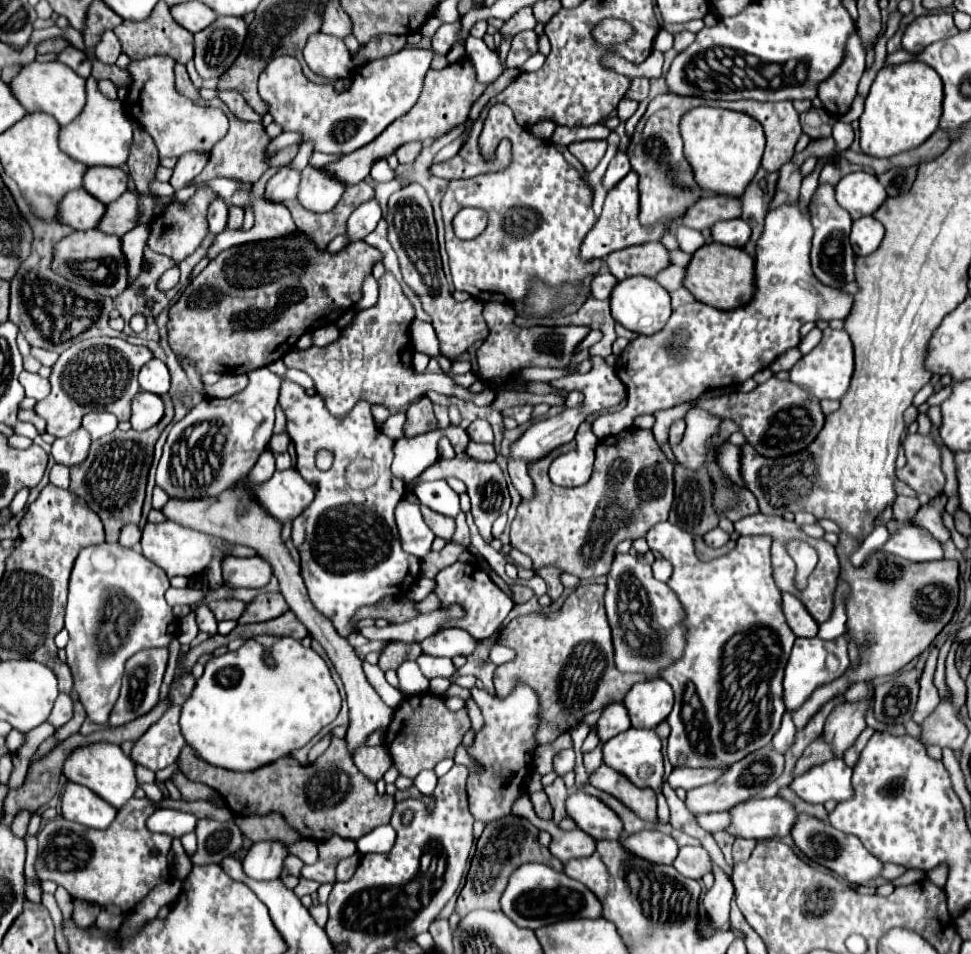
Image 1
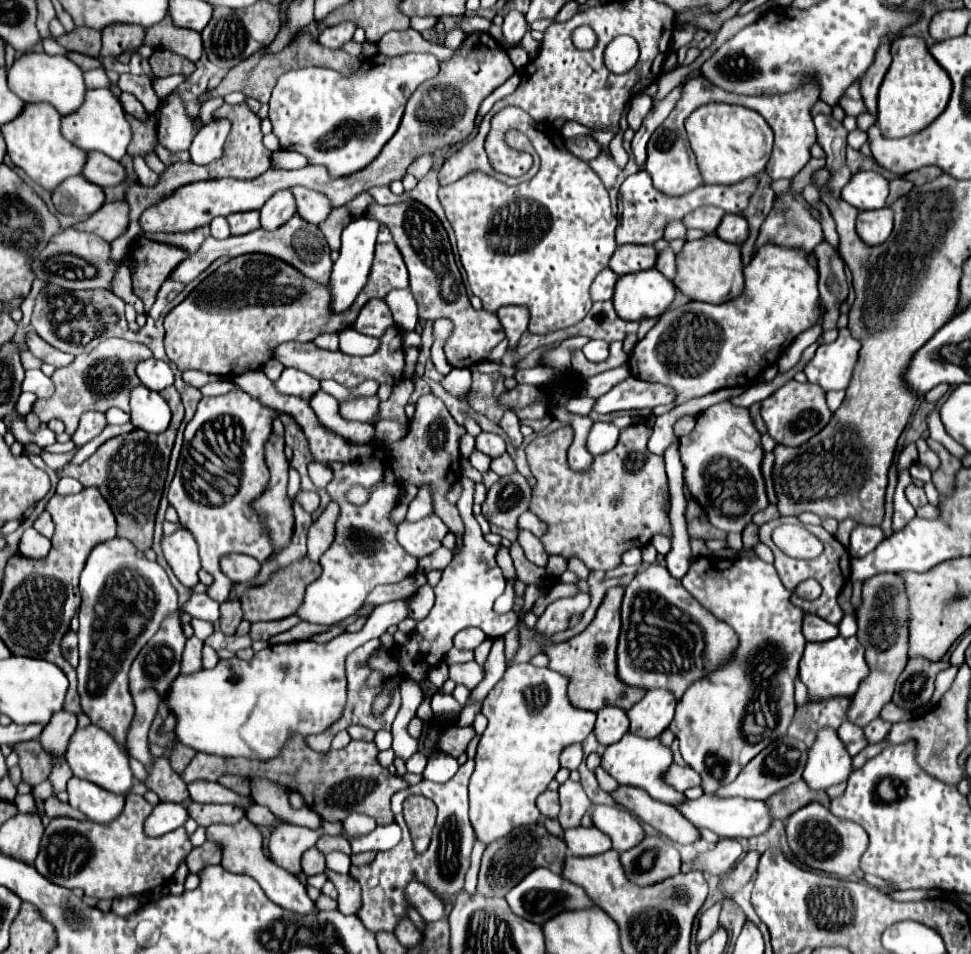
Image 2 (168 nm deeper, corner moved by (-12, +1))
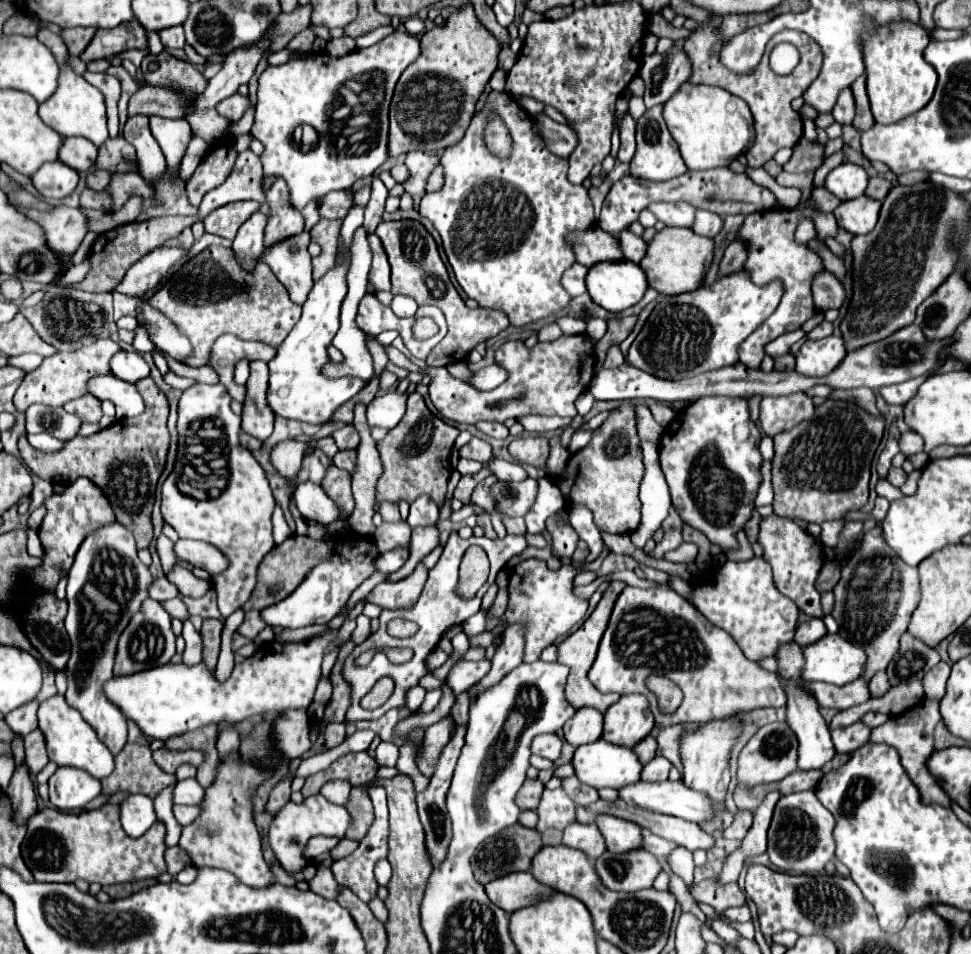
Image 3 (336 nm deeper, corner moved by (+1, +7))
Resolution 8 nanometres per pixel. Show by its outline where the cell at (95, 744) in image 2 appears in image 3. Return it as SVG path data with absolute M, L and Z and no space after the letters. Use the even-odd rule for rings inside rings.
M56 694L40 704L38 710L38 728L44 734L48 756L58 766L74 766L80 770L86 770L94 778L106 778L114 770L114 756L108 752L108 748L98 740L96 732L86 724L86 720L80 716L78 710L66 704L64 696Z

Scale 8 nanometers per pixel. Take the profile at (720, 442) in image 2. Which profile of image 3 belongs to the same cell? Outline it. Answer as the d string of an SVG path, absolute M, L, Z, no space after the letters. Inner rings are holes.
M708 396L700 398L694 404L686 406L680 414L676 414L674 422L664 430L660 438L660 466L666 476L672 506L680 514L682 522L700 530L708 536L708 540L720 546L722 552L738 550L736 532L744 528L744 524L752 518L754 498L758 486L762 482L762 456L760 456L760 438L762 432L750 420L750 408L744 398L724 398L724 396ZM720 498L728 500L728 508L720 508Z

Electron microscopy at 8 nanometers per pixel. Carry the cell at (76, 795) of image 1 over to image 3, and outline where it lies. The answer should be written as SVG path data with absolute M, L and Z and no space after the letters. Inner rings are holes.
M58 768L48 780L50 802L60 810L80 810L102 790L100 780L78 768Z

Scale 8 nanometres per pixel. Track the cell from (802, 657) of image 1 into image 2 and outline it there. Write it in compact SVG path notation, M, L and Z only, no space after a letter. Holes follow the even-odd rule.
M837 636L825 642L807 642L803 658L799 662L799 678L807 686L811 702L829 700L835 696L851 698L857 692L859 682L869 674L863 654L865 654L865 648L861 646L861 642L855 636L853 638Z

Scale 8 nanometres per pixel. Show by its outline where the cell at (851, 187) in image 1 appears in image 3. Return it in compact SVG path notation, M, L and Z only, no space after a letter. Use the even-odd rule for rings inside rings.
M842 162L826 176L826 188L838 196L840 200L852 200L858 196L864 196L868 184L868 174L862 166Z

